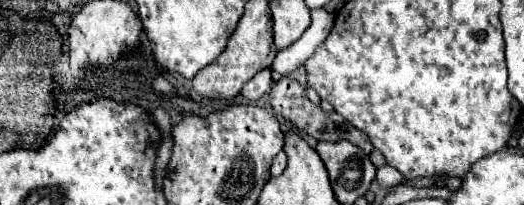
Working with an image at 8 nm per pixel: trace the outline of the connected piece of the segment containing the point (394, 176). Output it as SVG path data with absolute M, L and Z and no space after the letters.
M383 165L383 167L379 167L376 170L376 181L379 181L379 185L383 185L383 187L395 187L395 185L399 185L399 183L403 183L405 181L405 175L399 175L399 171L395 171L395 169L391 169L389 165Z

